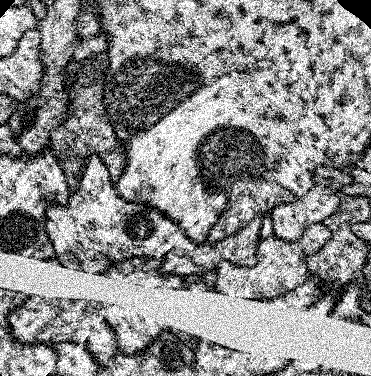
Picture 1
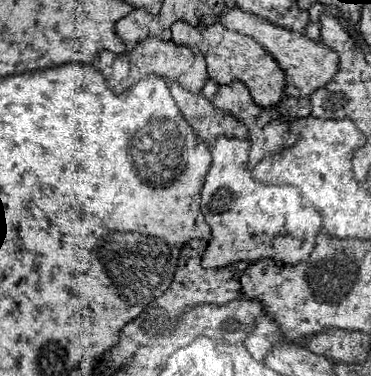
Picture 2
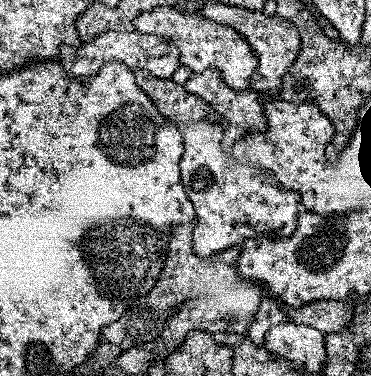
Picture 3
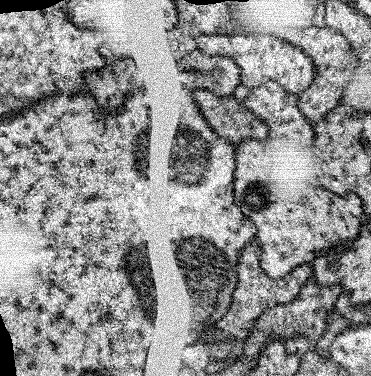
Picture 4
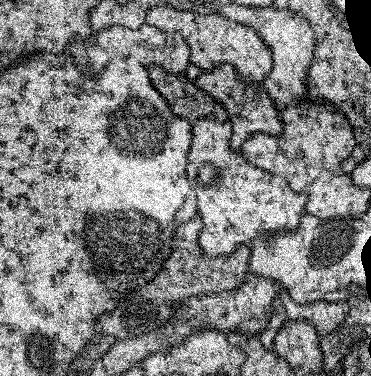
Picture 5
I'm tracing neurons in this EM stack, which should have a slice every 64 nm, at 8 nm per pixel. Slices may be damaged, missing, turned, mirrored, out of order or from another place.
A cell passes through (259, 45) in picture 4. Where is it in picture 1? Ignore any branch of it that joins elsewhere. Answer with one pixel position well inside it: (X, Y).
(277, 267)

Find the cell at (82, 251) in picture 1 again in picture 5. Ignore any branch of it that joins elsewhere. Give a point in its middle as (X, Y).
(237, 199)

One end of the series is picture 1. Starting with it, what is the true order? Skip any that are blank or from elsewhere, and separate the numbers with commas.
1, 2, 3, 5, 4

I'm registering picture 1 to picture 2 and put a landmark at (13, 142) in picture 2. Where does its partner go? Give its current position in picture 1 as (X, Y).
(314, 77)

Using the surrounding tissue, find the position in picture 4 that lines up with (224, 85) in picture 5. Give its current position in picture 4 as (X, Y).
(266, 107)

